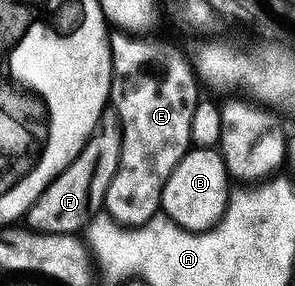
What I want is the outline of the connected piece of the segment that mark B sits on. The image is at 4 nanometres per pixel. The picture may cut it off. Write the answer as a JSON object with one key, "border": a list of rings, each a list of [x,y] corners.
{"border":[[[192,146],[185,157],[181,157],[177,169],[169,173],[169,181],[165,181],[162,214],[187,231],[209,231],[217,226],[227,211],[227,183],[229,184],[227,166],[218,150],[215,147]]]}

